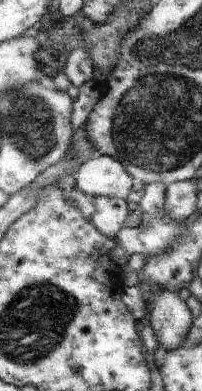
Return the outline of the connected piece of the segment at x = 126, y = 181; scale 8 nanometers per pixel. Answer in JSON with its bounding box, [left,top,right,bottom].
[73,155,137,199]

